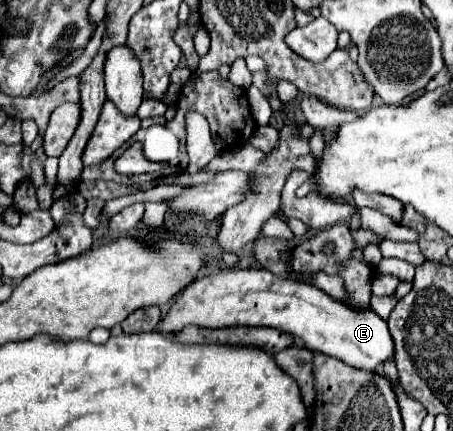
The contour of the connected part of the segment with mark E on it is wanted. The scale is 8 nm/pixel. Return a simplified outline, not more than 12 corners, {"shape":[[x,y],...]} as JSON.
{"shape":[[257,267],[195,279],[157,325],[173,335],[275,327],[377,371],[393,339],[309,283]]}

